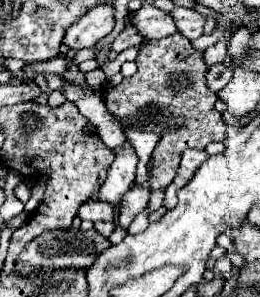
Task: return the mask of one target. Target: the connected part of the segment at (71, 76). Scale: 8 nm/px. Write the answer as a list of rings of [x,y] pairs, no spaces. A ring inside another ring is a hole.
[[[67,67],[65,71],[65,83],[71,83],[71,85],[85,85],[85,75],[79,71],[79,67]]]

